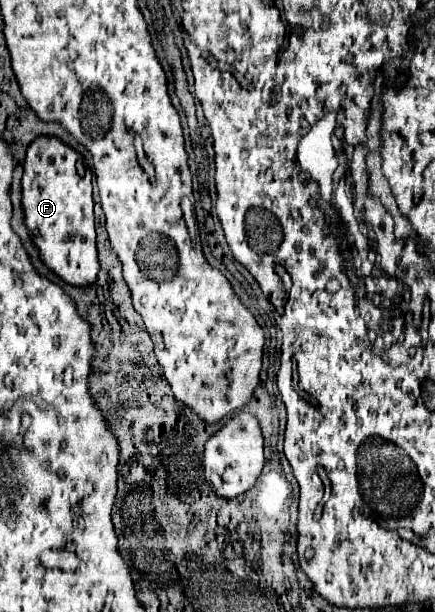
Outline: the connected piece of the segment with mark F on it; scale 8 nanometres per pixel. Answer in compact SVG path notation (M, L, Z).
M37 137L25 157L23 177L21 177L21 207L25 215L25 227L33 237L33 243L39 251L39 259L65 283L73 287L91 287L97 281L99 259L95 247L95 217L93 217L93 195L91 195L91 173L89 169L81 177L77 173L77 161L81 155L67 147L57 137Z

